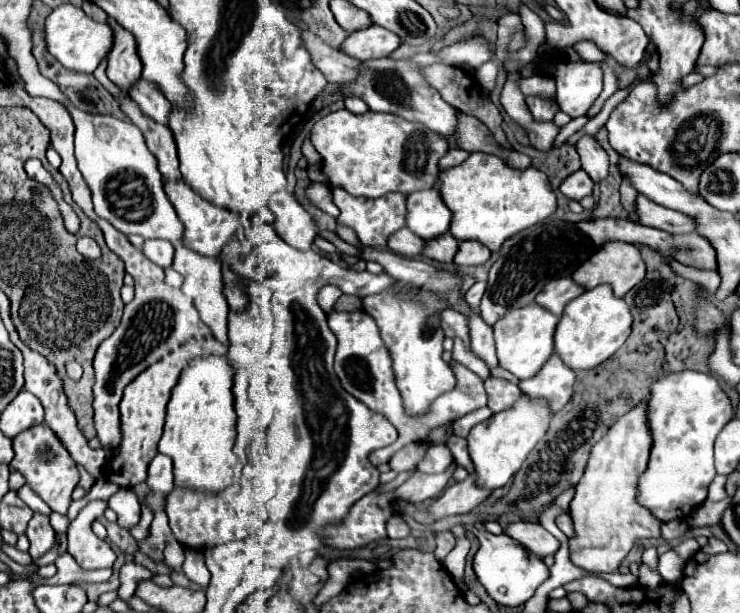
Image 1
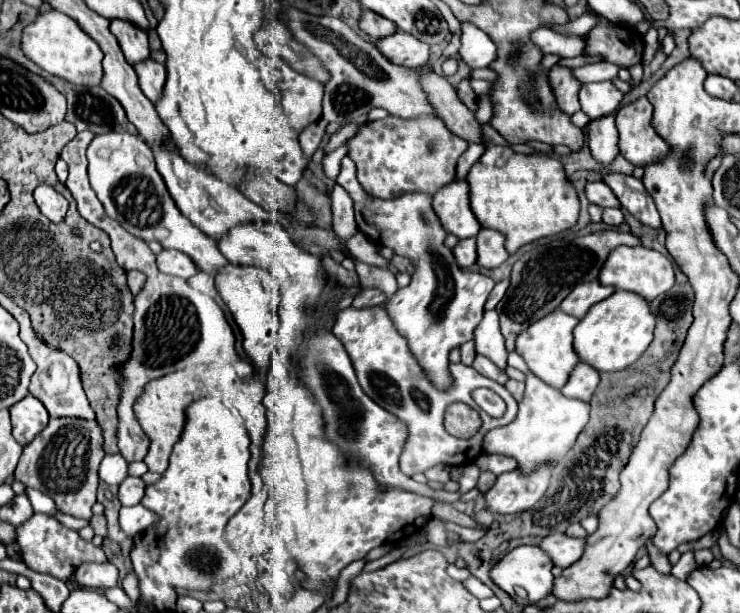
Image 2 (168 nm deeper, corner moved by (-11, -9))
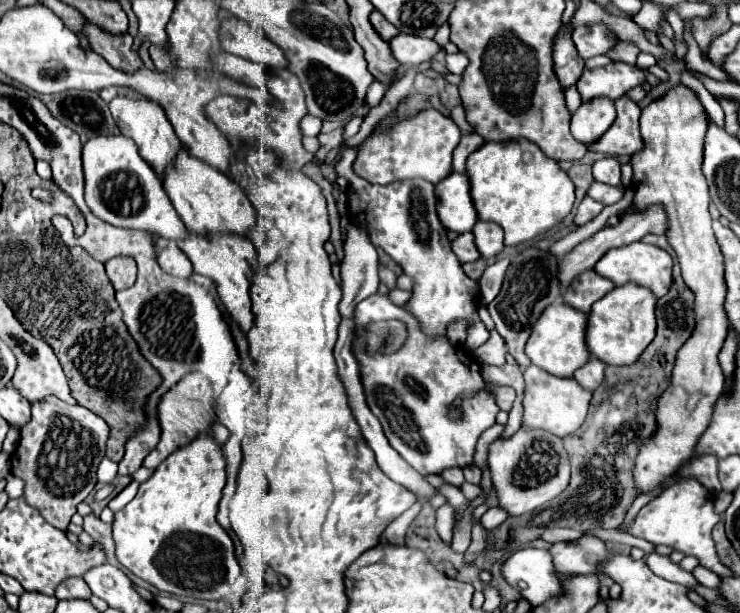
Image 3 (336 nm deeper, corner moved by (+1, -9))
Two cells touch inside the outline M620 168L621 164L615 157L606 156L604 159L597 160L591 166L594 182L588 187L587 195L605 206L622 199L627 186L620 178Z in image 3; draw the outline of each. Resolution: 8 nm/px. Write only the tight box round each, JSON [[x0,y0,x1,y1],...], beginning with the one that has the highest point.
[[591,156,627,191],[587,181,623,206]]

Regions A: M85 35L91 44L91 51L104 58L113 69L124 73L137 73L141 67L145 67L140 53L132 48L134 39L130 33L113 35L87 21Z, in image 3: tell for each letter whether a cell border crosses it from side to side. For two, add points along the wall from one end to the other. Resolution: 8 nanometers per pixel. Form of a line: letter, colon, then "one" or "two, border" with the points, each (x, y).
A: one

